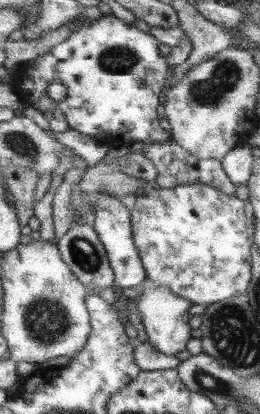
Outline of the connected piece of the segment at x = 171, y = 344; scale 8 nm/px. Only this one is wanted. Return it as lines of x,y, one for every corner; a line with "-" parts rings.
152,279
145,280
143,286
139,288
139,297
134,300
135,306
141,313
143,326
150,341
161,353
165,355
177,355
179,351
187,349
187,343
193,339
194,325
189,323
189,309
193,307
193,302
185,300
183,297
173,294
168,287
157,285

